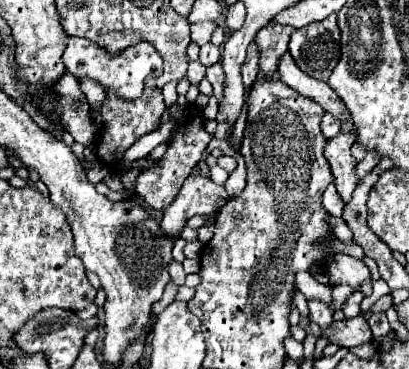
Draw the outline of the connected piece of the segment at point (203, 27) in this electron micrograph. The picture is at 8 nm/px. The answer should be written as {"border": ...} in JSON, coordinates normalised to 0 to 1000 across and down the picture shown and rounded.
{"border":[[[479,60],[479,65],[469,65],[469,114],[479,114],[484,125],[513,114],[523,76],[528,76],[528,60]]]}

